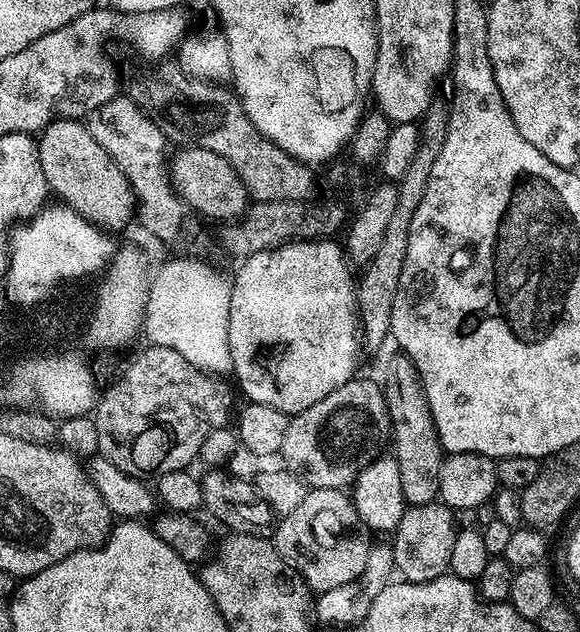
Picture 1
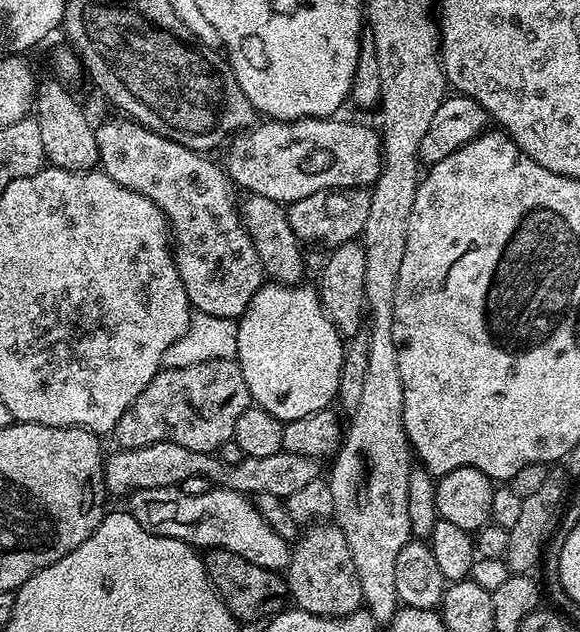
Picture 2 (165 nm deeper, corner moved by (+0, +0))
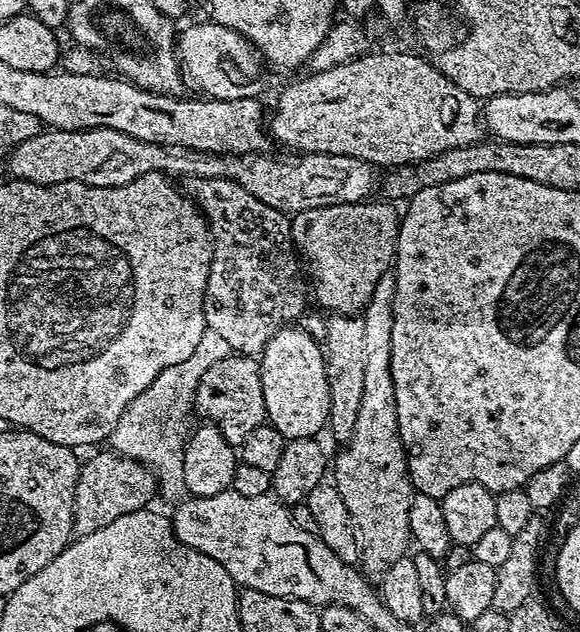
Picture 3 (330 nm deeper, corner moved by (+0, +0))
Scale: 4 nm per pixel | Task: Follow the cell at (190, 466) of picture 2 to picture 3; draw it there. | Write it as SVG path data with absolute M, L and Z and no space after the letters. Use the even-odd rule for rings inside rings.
M96 450L89 460L80 465L78 482L74 490L74 510L72 511L73 537L94 534L94 530L102 530L122 514L134 514L138 510L149 507L158 492L156 473L147 468L139 460L131 460L111 450Z

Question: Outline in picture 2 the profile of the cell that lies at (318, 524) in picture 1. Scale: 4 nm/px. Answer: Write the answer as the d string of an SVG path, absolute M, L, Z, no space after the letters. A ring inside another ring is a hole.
M316 522L299 533L290 548L286 581L291 603L311 616L349 616L364 602L350 546L344 531L332 522Z

